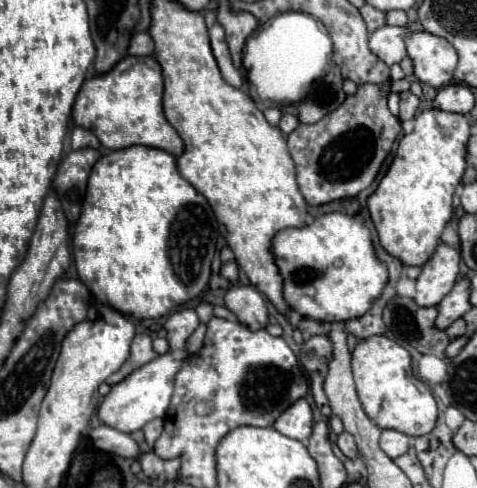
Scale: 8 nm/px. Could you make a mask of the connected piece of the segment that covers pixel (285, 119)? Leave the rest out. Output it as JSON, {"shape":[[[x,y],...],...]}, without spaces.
{"shape":[[[285,113],[285,115],[281,117],[279,129],[281,129],[285,135],[289,135],[291,131],[295,131],[295,129],[297,129],[297,125],[299,125],[299,119],[297,119],[295,115],[291,115],[291,113]]]}

